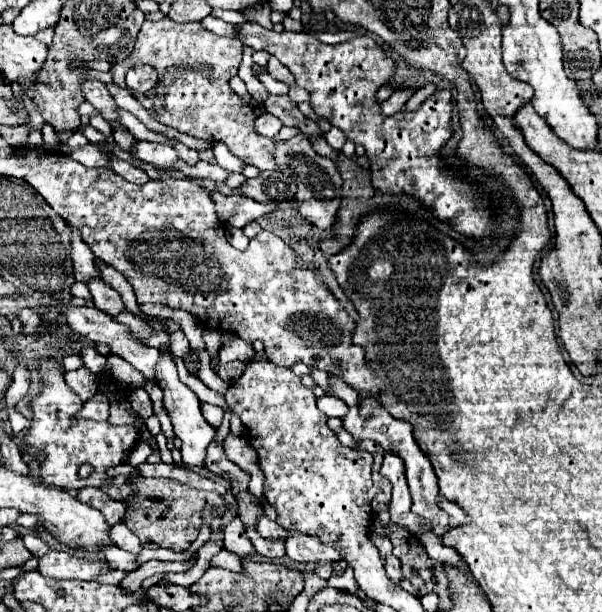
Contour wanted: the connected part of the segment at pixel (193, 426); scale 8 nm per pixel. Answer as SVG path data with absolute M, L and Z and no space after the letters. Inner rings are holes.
M163 352L163 360L157 366L157 382L163 390L163 402L167 404L167 412L173 424L173 432L177 438L181 438L183 446L181 446L181 456L185 466L205 466L205 458L207 458L207 446L211 442L211 438L215 436L215 428L203 418L201 410L199 410L199 402L197 402L197 394L193 390L189 390L179 378L177 378L177 368L175 362L171 360L169 352Z

